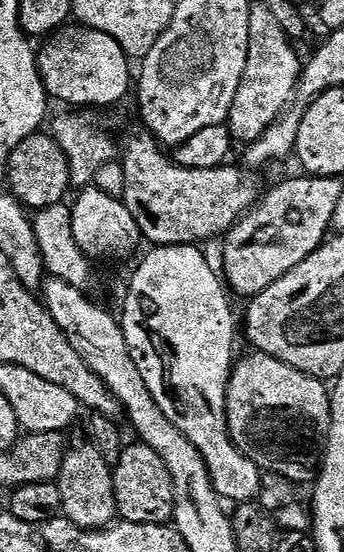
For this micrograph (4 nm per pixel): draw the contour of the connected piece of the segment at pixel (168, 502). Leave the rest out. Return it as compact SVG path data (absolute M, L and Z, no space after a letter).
M133 441L122 450L119 461L113 467L113 484L117 514L127 523L146 523L147 525L168 524L175 509L175 485L163 457L146 443Z

